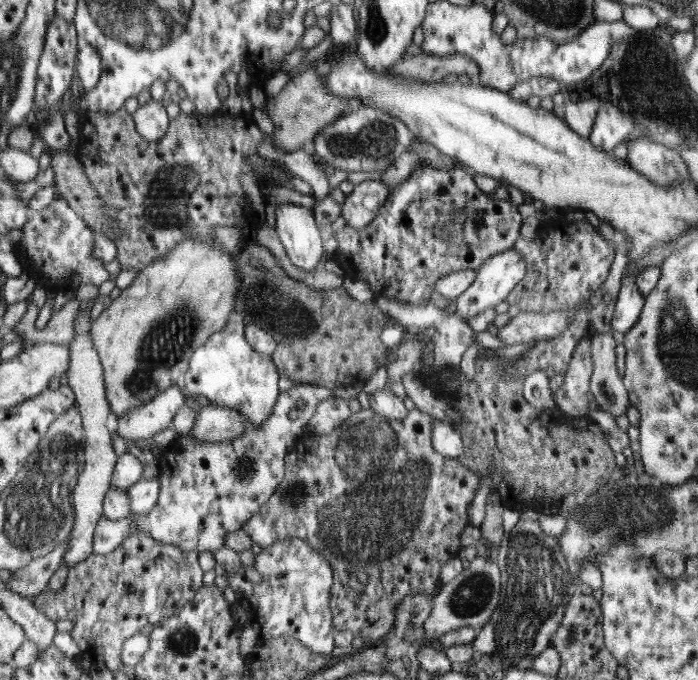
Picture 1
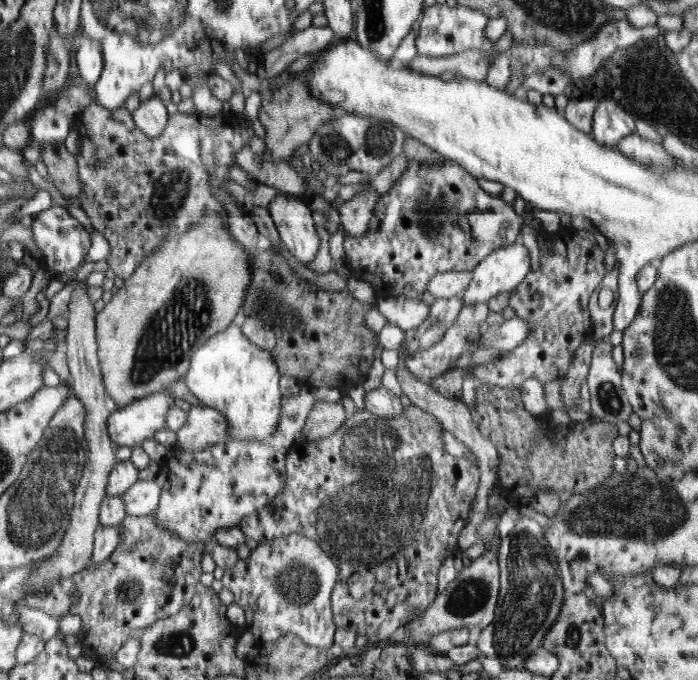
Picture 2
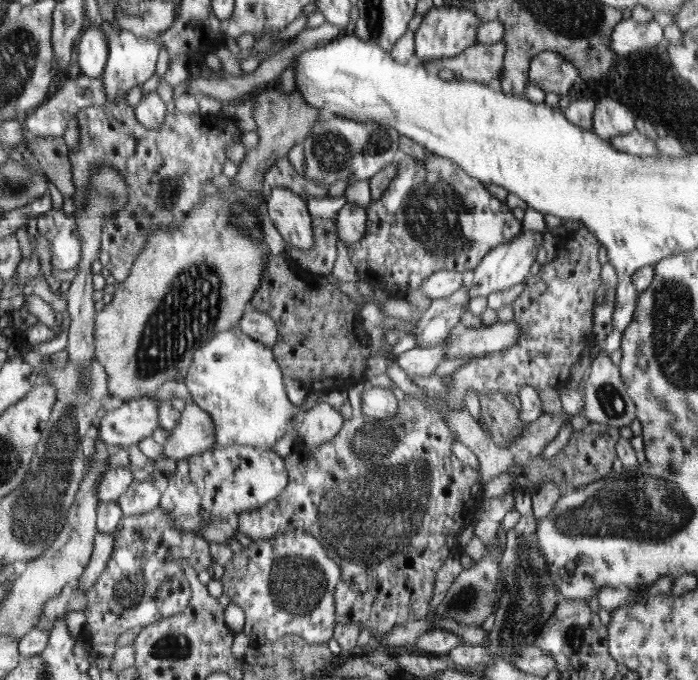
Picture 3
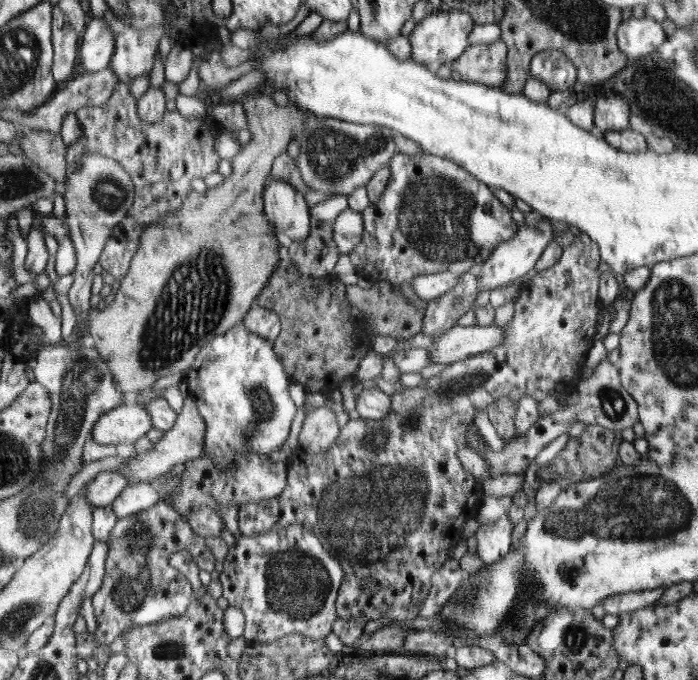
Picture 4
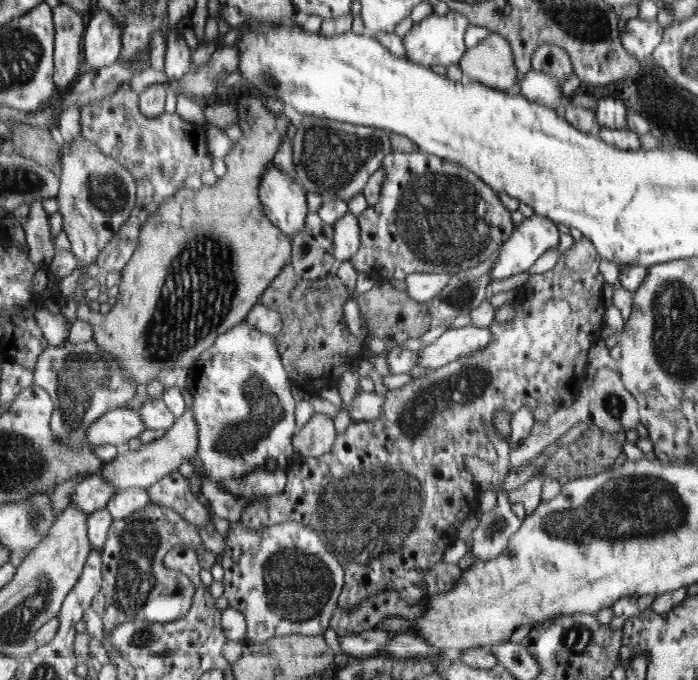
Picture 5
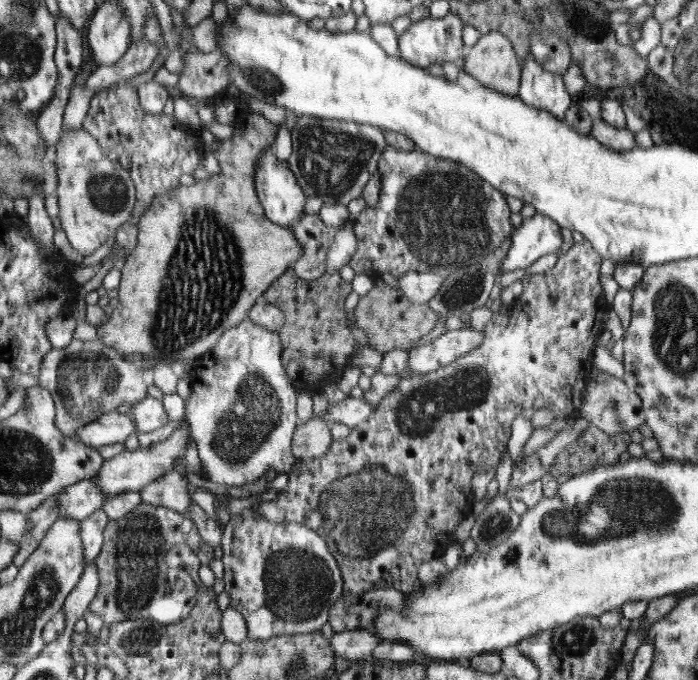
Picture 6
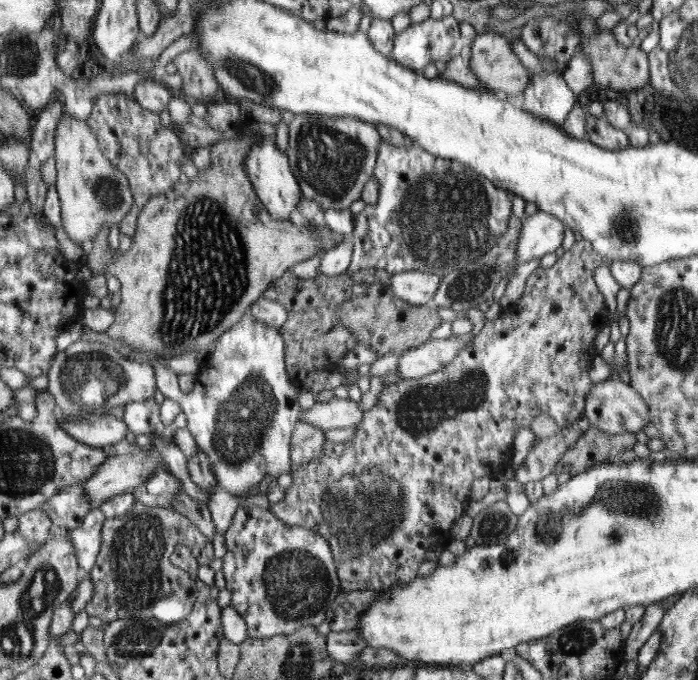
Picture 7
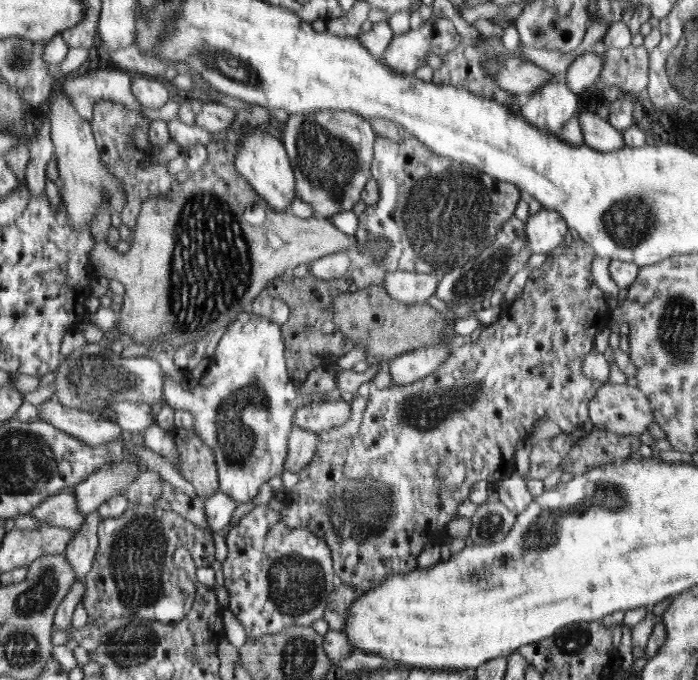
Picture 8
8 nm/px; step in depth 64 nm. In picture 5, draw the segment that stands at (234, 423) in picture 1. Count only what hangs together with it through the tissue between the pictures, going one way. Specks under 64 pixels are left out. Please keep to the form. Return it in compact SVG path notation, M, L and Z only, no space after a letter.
M188 387L181 389L181 393L186 404L185 411L165 433L137 450L117 456L102 467L101 473L117 488L117 492L123 488L147 489L172 471L176 471L182 462L192 461L197 456L198 427L192 410L193 396Z

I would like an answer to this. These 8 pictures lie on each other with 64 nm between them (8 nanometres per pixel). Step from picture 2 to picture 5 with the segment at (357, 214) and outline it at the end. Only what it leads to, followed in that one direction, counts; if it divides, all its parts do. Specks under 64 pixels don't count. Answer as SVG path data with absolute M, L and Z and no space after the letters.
M350 211L333 224L332 256L334 262L350 261L360 245L360 227L357 217Z

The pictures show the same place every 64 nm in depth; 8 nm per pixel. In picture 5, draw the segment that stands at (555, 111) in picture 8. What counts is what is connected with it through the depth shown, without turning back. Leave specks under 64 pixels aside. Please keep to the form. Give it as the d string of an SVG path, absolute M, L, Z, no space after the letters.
M533 68L520 81L518 92L531 102L553 109L558 108L562 102L561 83L549 76L549 73Z

